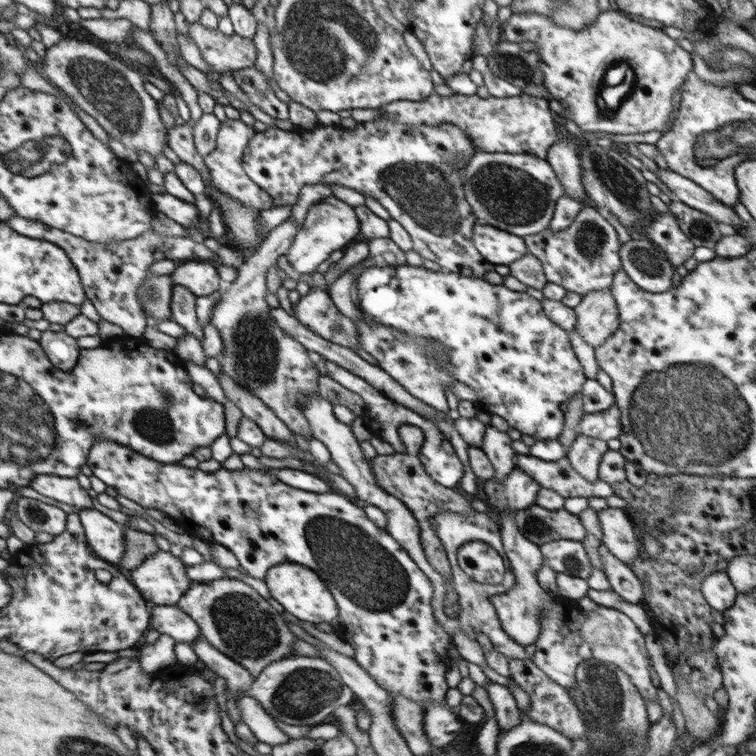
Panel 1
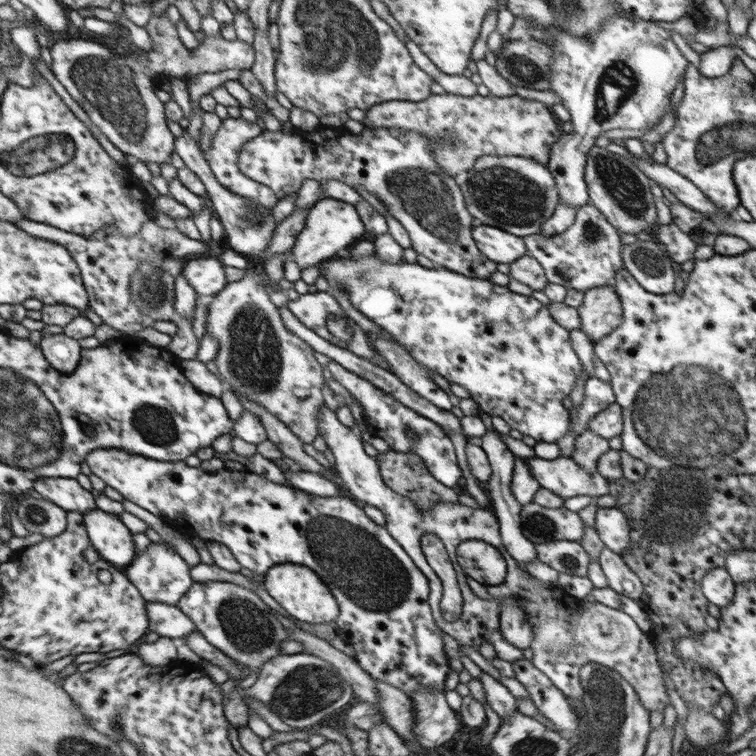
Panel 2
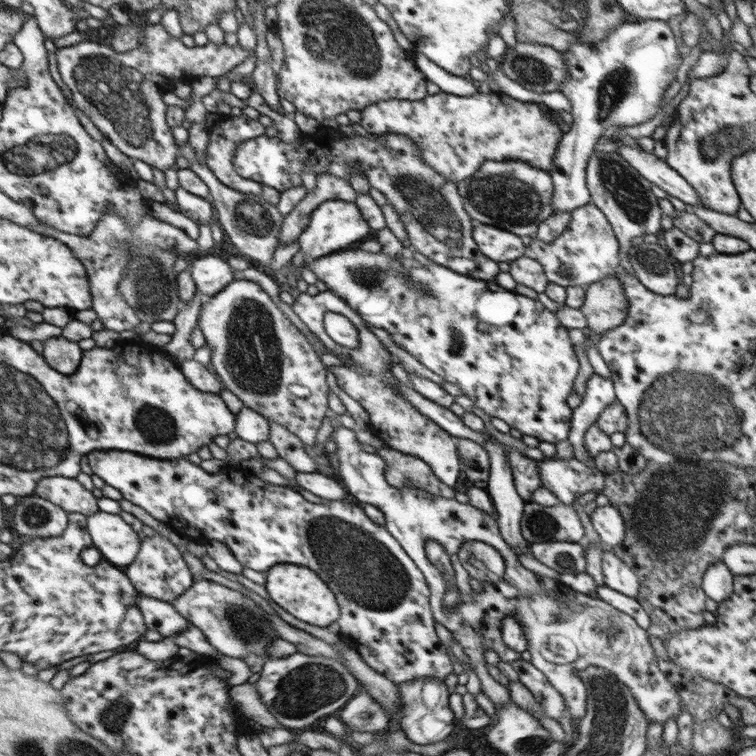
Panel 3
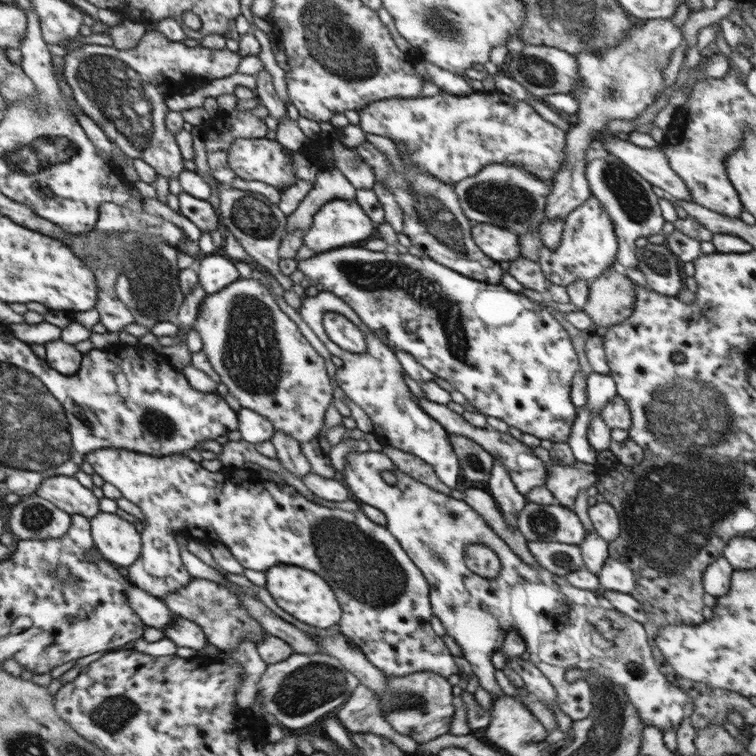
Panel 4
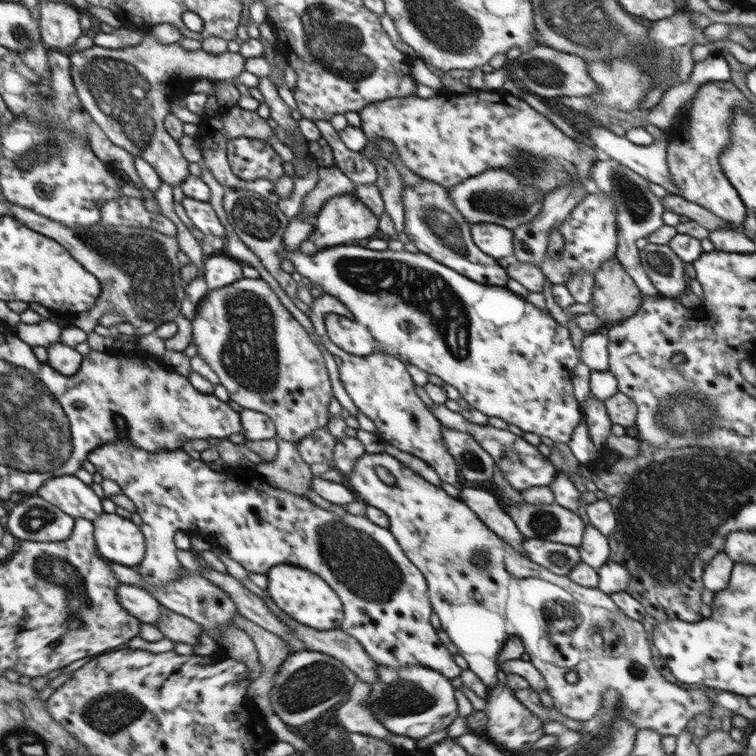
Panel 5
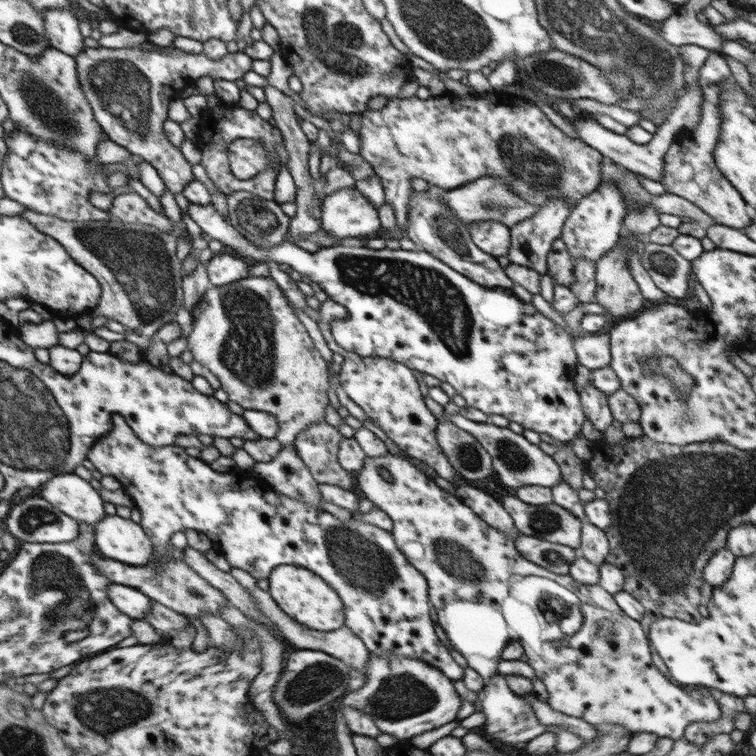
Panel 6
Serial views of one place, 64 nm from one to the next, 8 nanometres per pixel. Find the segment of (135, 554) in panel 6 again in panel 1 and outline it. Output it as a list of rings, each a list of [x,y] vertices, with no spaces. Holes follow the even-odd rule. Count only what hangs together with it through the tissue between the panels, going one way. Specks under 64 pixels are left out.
[[[94,508],[82,509],[78,514],[97,557],[112,562],[113,565],[120,565],[126,550],[122,525]]]

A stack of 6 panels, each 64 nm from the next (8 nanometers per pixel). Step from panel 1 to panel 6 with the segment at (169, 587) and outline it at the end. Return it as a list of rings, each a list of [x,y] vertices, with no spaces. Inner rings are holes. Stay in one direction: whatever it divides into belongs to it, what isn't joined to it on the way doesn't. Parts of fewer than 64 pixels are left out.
[[[118,414],[112,416],[113,430],[102,438],[88,454],[96,470],[114,476],[130,496],[142,516],[141,528],[153,544],[153,555],[145,565],[157,567],[171,561],[167,543],[176,532],[188,529],[204,532],[212,547],[222,553],[234,568],[241,568],[255,579],[268,578],[276,566],[294,565],[323,578],[342,599],[345,608],[345,625],[367,646],[370,654],[379,657],[410,657],[423,660],[440,670],[450,680],[463,680],[465,669],[459,666],[447,648],[438,639],[430,619],[427,580],[402,554],[391,532],[372,526],[359,519],[346,522],[325,510],[318,510],[299,499],[288,498],[277,492],[262,490],[254,480],[238,480],[230,472],[214,472],[202,460],[192,458],[180,446],[146,446],[135,437],[128,423]]]

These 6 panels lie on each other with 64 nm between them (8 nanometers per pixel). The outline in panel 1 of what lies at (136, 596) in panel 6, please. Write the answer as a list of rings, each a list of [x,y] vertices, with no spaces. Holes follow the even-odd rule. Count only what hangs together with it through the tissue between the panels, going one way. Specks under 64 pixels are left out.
[[[150,605],[150,630],[167,634],[178,643],[192,644],[201,636],[199,626],[177,605]]]

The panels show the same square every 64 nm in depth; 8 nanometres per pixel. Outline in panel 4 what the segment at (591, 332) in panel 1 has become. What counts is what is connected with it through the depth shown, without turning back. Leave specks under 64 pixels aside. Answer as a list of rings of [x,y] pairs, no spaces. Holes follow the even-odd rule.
[[[610,265],[598,278],[589,283],[589,297],[583,311],[594,321],[594,332],[603,332],[626,320],[635,307],[635,283]]]

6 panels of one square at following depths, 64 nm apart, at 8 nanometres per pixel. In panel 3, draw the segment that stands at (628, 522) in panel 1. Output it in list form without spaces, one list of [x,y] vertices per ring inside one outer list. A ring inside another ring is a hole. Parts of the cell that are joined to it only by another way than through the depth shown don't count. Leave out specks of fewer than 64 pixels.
[[[610,504],[606,507],[597,506],[590,516],[591,524],[600,536],[602,544],[616,546],[624,542],[626,525],[622,521],[622,515],[614,510]]]

